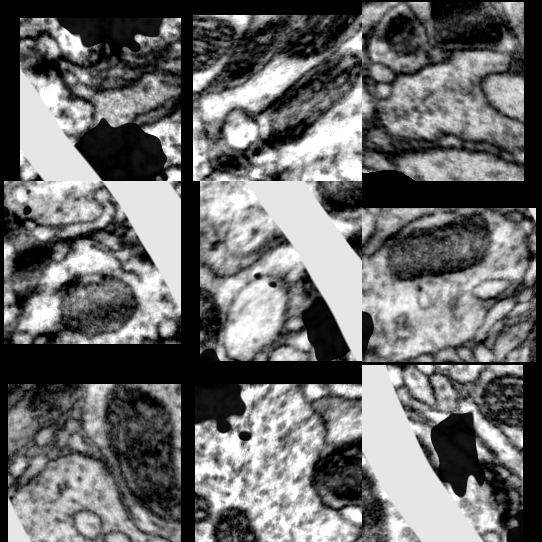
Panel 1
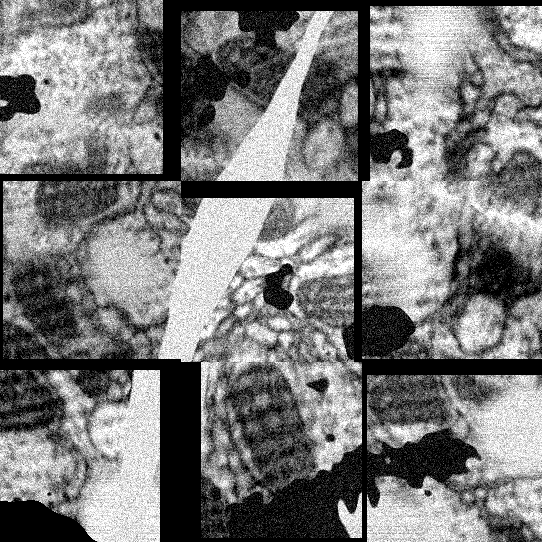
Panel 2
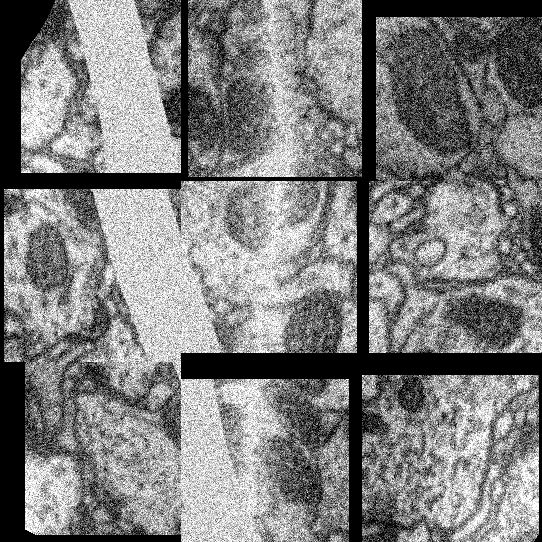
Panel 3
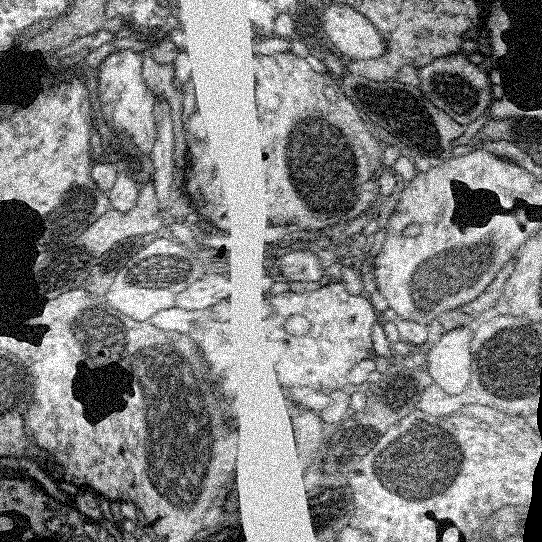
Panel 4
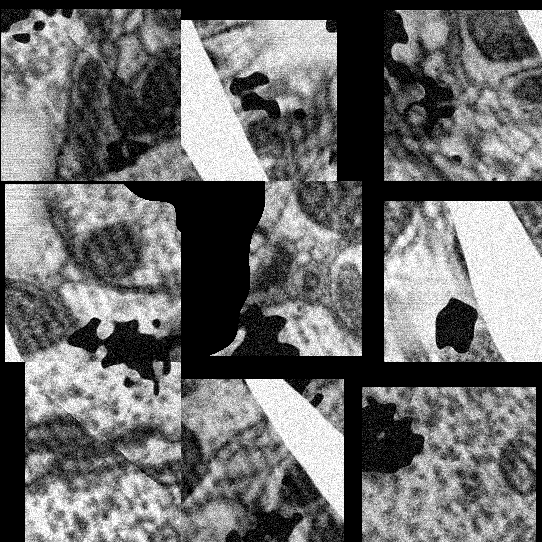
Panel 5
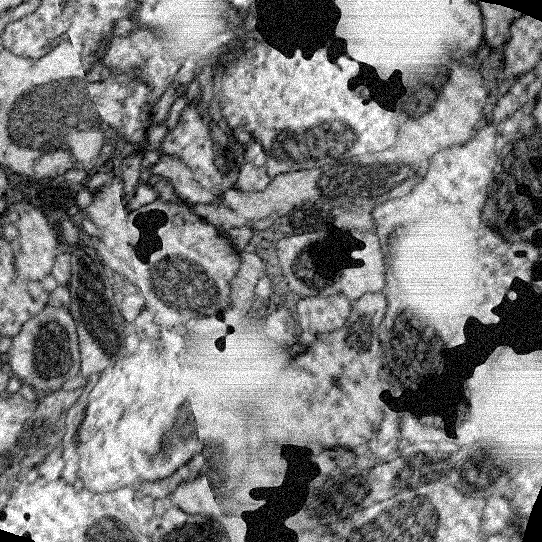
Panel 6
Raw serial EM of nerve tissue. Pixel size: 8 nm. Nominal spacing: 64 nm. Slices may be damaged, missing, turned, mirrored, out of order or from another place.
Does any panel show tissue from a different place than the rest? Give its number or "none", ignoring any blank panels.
5

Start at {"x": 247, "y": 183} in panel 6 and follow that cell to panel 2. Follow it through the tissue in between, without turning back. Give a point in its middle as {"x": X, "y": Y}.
{"x": 321, "y": 145}

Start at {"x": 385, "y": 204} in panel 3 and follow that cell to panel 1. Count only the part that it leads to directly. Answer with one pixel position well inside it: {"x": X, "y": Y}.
{"x": 419, "y": 383}

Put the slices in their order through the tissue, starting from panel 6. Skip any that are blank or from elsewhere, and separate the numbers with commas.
6, 4, 1, 2, 3

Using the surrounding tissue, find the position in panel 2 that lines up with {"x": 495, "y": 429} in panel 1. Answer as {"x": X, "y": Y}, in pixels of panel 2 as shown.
{"x": 295, "y": 230}

